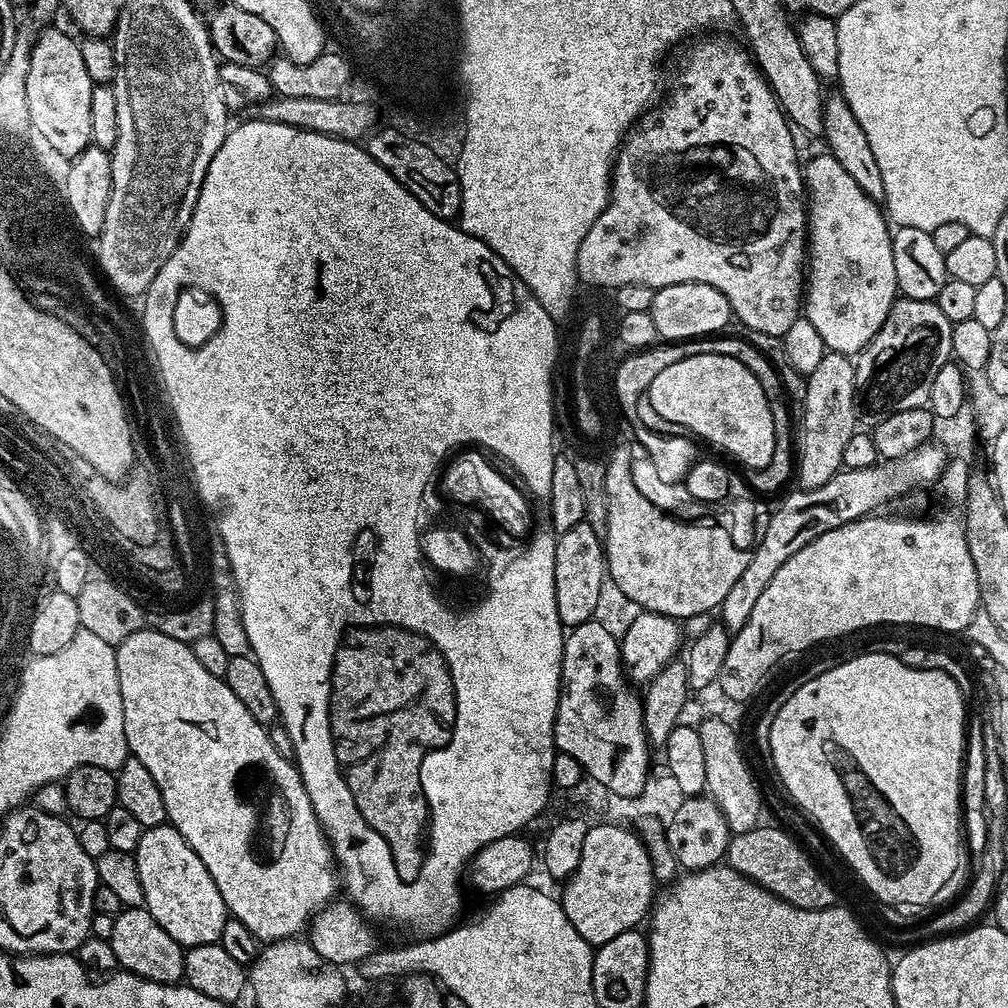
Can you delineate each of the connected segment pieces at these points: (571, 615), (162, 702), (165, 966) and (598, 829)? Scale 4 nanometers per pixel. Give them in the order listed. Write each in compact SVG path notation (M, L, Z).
M583 523L559 533L554 554L554 594L558 602L558 618L565 626L584 624L593 619L598 594L606 579L602 536Z
M150 626L140 628L136 633L130 634L122 643L115 647L116 670L118 686L122 694L122 710L124 711L124 729L128 751L150 774L154 782L158 782L158 790L162 790L162 802L166 802L167 823L186 838L186 842L202 858L202 866L210 870L210 878L214 878L214 886L218 886L218 894L222 894L222 902L228 907L231 919L242 922L250 934L256 936L257 941L271 942L276 940L290 940L299 937L307 929L311 919L317 912L321 912L326 905L333 903L332 896L338 892L338 865L332 854L332 847L328 844L318 818L314 814L314 806L310 802L310 794L306 794L306 786L300 777L300 771L287 755L276 749L274 741L268 737L269 729L260 724L238 702L234 690L230 690L228 683L223 678L210 674L194 658L191 647L178 638L170 638L166 634L156 632Z
M125 908L118 913L114 922L114 934L108 939L114 946L114 958L125 972L132 972L150 982L159 984L178 984L184 978L185 949L152 917L148 909Z
M593 823L586 834L586 842L582 842L582 858L578 858L578 866L563 885L564 893L558 896L562 910L566 918L570 918L574 930L578 930L578 934L582 934L582 938L586 938L586 942L593 946L610 942L610 938L618 938L618 934L623 932L639 929L640 923L643 920L645 923L654 907L652 891L657 891L658 885L652 877L650 854L639 831L631 828L631 832L630 828L623 823Z

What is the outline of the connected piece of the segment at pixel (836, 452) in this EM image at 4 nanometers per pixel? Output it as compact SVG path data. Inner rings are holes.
M825 351L822 362L806 377L804 388L804 421L799 421L798 463L794 472L800 476L799 487L826 486L836 472L844 468L842 453L846 442L858 431L856 424L856 366L851 355Z

